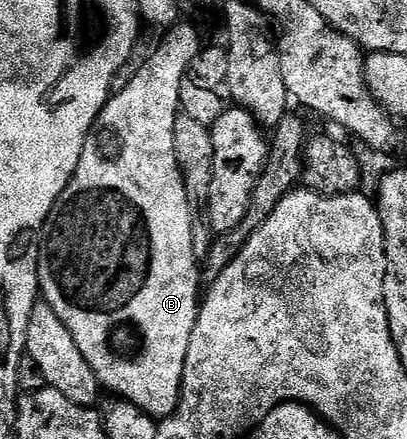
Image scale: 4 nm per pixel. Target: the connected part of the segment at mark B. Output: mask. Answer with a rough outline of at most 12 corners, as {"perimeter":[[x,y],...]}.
{"perimeter":[[180,21],[43,224],[39,290],[112,396],[179,408],[201,267]]}

